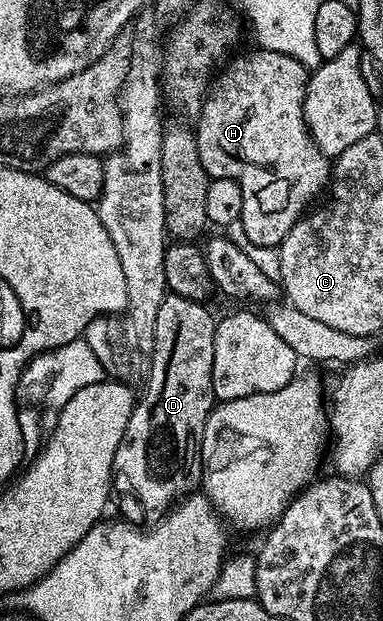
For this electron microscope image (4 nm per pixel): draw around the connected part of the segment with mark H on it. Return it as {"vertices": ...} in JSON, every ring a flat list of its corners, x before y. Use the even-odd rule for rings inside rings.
{"vertices":[[261,48,232,58,217,71,210,83,208,97,203,101,202,113,196,118,200,164,204,164,204,172,210,178,237,178,244,196,240,219,244,236,257,246,277,248,298,219,311,209,310,201,327,189,332,162,314,143,314,137,306,127,306,117,302,114,308,68,300,64,300,60,292,60,292,56]]}

